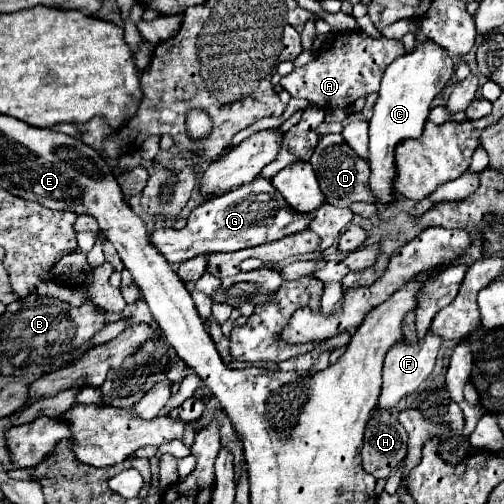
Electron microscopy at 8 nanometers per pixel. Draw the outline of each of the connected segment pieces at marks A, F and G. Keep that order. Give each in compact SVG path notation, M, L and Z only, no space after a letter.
M361 30L331 34L327 44L317 52L317 56L309 64L293 68L289 76L281 78L281 86L291 96L303 98L323 110L349 108L357 98L365 98L371 92L379 92L383 70L403 54L405 48L401 40L389 40L385 36L373 38Z
M427 330L423 340L417 340L415 344L409 344L407 340L397 342L397 346L391 346L391 350L385 356L385 366L383 366L383 390L379 396L379 410L391 410L399 404L399 400L419 388L419 384L433 372L437 350L441 346L441 338L435 336L431 330Z
M259 176L255 182L249 182L247 186L239 186L237 190L231 190L223 196L209 198L207 202L199 204L189 214L189 222L183 230L175 230L175 228L155 230L151 234L151 242L171 264L175 264L195 256L207 256L217 252L237 252L243 248L281 240L285 236L291 236L309 228L311 218L313 216L303 216L291 210L291 206L283 202L275 186L271 186L271 180L265 176Z

